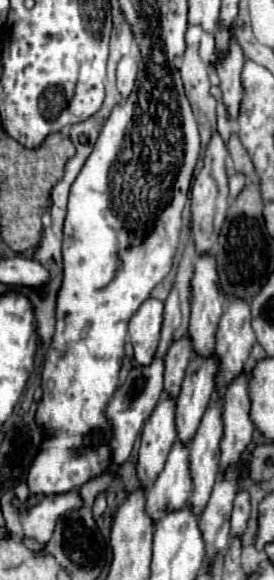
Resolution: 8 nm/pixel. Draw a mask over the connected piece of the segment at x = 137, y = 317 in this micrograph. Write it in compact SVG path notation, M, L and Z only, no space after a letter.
M147 298L129 320L129 336L135 348L135 360L143 366L151 364L159 344L159 332L163 322L163 302Z

